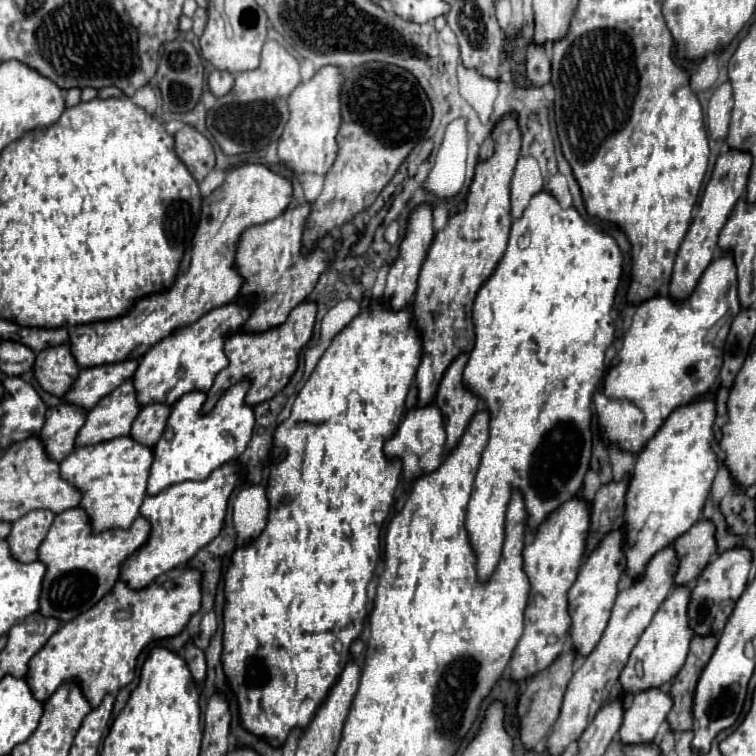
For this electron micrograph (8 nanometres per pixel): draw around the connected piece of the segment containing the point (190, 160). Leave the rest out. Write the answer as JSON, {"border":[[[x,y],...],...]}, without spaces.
{"border":[[[184,126],[174,134],[176,154],[190,170],[190,174],[200,182],[214,168],[214,150],[212,144],[192,126]]]}

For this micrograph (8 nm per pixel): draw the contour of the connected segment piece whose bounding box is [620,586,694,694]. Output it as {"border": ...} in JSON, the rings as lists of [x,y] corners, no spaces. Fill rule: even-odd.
{"border":[[[676,586],[670,592],[670,596],[662,602],[662,606],[654,614],[650,626],[644,630],[638,644],[634,646],[628,664],[624,666],[624,670],[620,674],[620,684],[626,694],[636,694],[636,692],[642,692],[642,690],[648,690],[654,686],[658,686],[658,688],[668,686],[670,680],[678,674],[678,670],[682,668],[682,664],[688,656],[690,640],[694,638],[694,630],[690,628],[688,604],[690,604],[688,586]]]}

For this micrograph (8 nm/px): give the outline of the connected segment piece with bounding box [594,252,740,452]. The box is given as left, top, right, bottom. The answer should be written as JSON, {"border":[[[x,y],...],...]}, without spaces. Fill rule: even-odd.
{"border":[[[722,252],[720,258],[712,260],[710,266],[704,270],[696,290],[688,298],[674,300],[672,296],[658,294],[636,306],[632,326],[624,336],[624,344],[618,352],[616,364],[606,374],[602,386],[594,394],[594,406],[598,412],[604,440],[618,444],[622,450],[638,452],[658,432],[660,424],[670,416],[672,410],[690,404],[692,400],[710,392],[716,386],[722,366],[724,342],[732,320],[740,312],[736,288],[736,266],[732,252]]]}

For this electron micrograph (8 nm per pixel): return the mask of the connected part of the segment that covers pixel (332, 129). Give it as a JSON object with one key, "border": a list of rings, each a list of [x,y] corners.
{"border":[[[322,68],[314,78],[296,86],[296,90],[288,98],[290,106],[290,120],[278,140],[278,156],[282,164],[292,170],[294,174],[326,174],[336,160],[336,134],[340,128],[340,84],[344,76],[340,68]]]}

